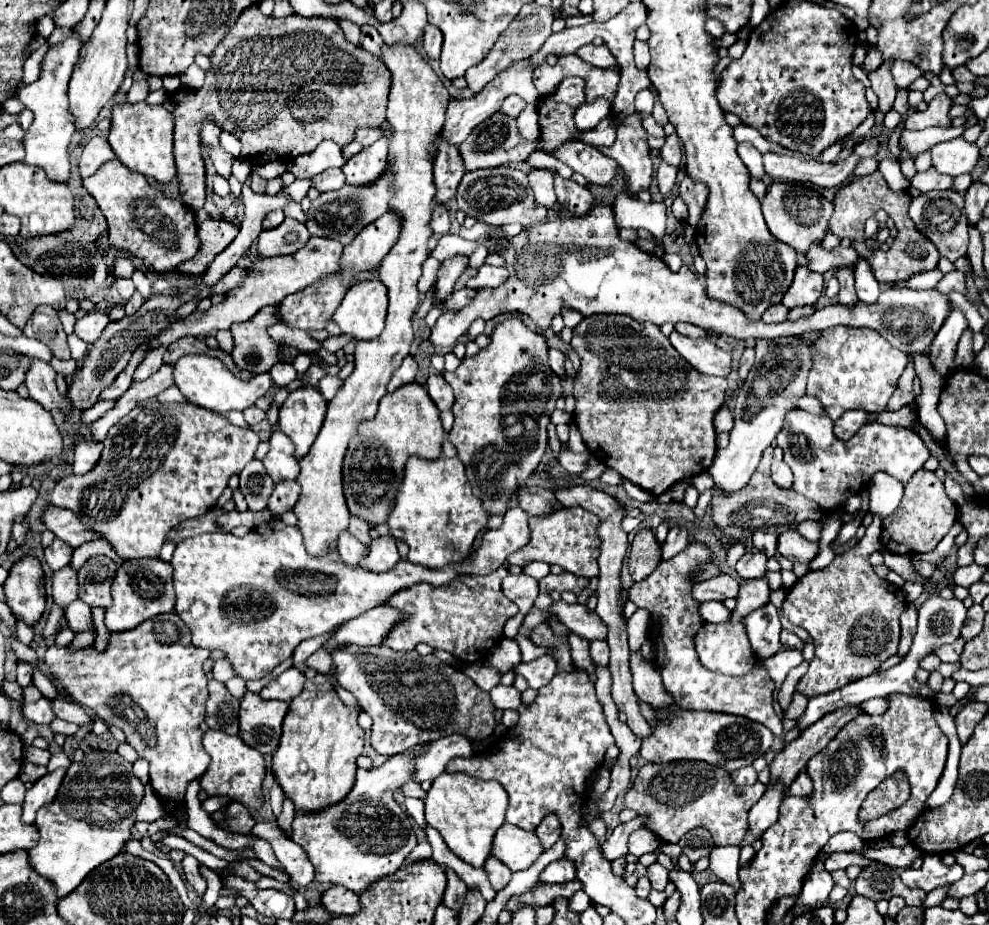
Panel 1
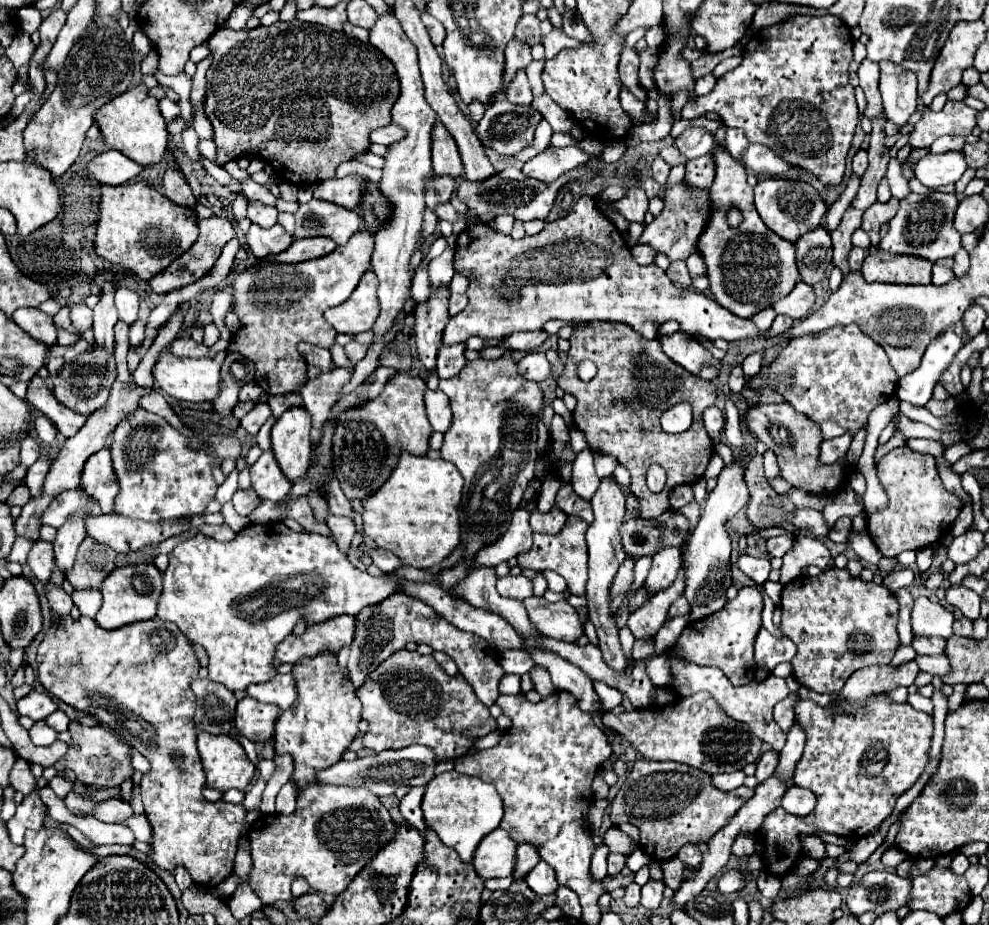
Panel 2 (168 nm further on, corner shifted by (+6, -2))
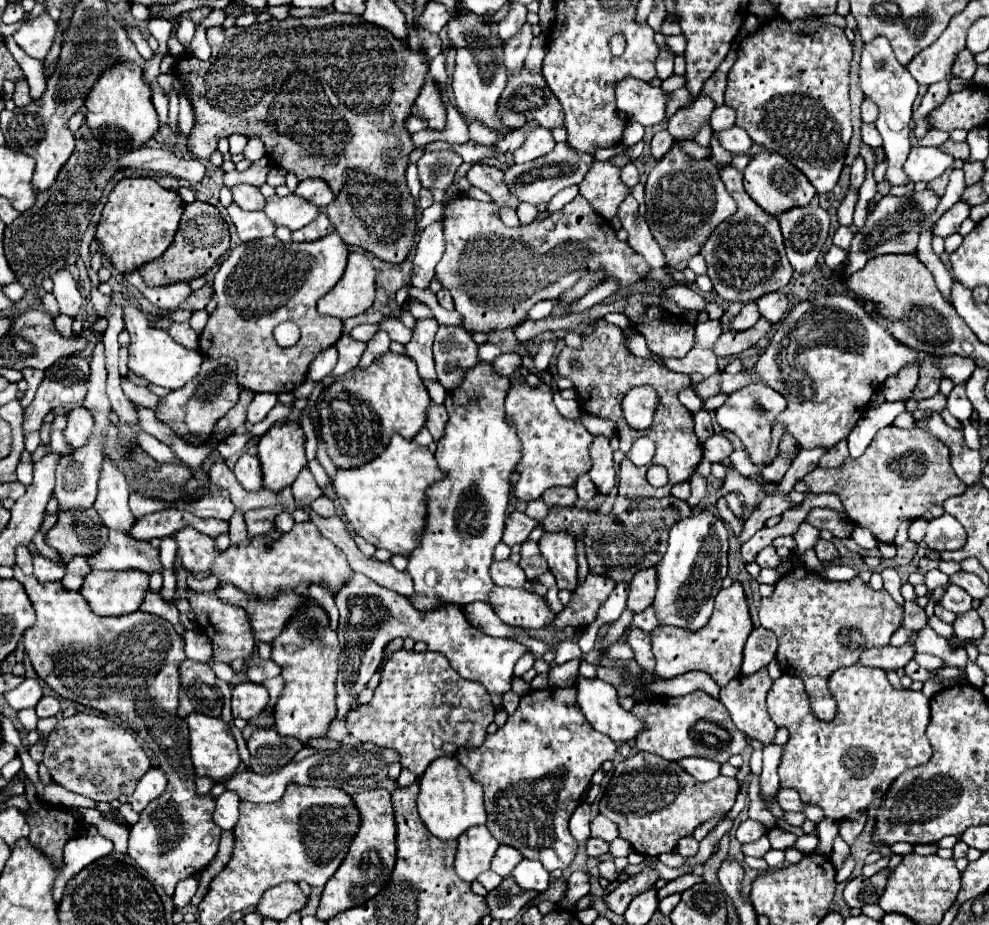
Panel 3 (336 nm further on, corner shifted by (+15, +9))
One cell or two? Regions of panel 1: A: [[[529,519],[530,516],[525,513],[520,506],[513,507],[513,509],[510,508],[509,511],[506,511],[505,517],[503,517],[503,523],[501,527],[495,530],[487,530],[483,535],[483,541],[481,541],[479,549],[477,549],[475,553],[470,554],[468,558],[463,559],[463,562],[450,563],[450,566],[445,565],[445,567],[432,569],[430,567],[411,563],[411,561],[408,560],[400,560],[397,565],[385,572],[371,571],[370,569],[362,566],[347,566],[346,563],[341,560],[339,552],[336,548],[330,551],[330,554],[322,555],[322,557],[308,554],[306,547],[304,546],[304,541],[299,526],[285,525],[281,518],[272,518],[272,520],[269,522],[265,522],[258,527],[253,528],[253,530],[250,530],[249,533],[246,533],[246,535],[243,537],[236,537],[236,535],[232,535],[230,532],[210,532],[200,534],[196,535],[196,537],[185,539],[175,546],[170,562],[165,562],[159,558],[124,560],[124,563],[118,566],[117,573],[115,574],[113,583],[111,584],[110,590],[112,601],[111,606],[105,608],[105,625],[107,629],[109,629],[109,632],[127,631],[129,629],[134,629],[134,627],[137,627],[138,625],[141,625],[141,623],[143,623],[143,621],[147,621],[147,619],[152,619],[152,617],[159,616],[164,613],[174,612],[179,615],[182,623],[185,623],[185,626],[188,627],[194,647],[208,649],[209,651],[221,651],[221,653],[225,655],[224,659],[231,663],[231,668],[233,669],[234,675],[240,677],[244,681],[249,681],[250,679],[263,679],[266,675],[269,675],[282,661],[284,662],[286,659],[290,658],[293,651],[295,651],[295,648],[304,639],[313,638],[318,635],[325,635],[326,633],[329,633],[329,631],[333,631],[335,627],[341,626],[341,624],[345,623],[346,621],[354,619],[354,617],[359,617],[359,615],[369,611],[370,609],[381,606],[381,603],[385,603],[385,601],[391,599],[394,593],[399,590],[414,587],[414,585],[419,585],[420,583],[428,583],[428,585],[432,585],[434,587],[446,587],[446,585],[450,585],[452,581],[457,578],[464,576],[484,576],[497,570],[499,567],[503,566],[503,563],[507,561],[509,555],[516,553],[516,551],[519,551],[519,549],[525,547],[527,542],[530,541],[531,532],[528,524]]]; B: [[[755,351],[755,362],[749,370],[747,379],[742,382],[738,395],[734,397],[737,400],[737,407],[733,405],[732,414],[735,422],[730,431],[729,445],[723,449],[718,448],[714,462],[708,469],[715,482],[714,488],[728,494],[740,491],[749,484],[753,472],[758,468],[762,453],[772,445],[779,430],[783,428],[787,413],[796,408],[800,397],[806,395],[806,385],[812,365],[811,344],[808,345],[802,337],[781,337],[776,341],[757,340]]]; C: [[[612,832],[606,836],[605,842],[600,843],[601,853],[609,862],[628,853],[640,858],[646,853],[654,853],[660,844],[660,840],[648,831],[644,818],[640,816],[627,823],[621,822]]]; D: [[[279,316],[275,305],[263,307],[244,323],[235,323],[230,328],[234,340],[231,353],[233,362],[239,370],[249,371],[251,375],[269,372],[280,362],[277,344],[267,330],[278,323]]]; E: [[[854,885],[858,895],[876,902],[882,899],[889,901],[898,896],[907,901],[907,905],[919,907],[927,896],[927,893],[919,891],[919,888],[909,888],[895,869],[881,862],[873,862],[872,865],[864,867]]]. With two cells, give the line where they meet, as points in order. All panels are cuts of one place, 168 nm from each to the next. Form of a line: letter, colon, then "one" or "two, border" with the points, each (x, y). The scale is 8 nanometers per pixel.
A: two, border (170, 561), (172, 566), (174, 611)
B: one
C: two, border (645, 828), (636, 829), (627, 838), (628, 852)
D: one
E: one

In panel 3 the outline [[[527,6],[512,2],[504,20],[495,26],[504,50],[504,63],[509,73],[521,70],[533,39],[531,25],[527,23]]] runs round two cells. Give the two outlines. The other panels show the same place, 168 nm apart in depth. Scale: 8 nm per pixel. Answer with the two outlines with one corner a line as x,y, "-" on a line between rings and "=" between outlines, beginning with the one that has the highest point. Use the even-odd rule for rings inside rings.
512,2
510,11
506,14
504,20
495,26
495,32
501,40
508,40
514,34
523,29
523,25
527,23
529,12
527,6
518,2
=
526,23
523,25
523,29
514,34
512,38
503,40
504,63
509,73
521,70
522,65
525,63
526,55
530,51
532,39
533,31
531,25

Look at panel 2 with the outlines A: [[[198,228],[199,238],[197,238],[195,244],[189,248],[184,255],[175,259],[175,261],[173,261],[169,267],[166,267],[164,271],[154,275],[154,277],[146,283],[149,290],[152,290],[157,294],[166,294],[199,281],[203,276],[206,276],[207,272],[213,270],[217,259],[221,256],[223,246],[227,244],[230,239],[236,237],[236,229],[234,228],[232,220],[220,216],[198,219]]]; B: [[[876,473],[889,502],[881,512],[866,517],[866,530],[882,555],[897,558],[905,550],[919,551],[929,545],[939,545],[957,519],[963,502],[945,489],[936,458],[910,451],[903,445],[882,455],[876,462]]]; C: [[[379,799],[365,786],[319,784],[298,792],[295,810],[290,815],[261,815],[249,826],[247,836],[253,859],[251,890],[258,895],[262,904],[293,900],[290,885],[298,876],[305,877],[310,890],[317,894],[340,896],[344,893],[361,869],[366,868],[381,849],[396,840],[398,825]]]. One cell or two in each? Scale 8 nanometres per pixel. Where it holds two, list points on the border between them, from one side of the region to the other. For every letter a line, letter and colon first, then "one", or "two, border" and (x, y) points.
A: one
B: one
C: one

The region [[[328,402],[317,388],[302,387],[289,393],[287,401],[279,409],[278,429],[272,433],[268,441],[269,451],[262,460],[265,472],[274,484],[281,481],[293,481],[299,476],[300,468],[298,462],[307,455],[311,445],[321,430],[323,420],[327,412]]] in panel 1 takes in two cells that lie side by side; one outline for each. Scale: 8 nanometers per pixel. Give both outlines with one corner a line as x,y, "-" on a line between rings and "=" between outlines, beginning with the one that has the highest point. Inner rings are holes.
302,387
289,393
279,409
278,429
287,435
294,446
294,459
298,462
307,455
321,430
328,402
317,388
=
275,430
268,442
270,448
262,460
267,475
271,477
274,484
296,480
300,468
293,456
294,446
291,439
281,431

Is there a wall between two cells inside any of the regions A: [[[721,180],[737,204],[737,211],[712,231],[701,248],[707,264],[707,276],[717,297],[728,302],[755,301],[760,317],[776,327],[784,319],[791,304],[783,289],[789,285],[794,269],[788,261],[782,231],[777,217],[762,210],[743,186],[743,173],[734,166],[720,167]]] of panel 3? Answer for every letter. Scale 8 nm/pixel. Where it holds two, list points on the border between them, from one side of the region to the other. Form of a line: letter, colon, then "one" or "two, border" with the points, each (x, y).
A: two, border (782, 291), (766, 293), (755, 301)

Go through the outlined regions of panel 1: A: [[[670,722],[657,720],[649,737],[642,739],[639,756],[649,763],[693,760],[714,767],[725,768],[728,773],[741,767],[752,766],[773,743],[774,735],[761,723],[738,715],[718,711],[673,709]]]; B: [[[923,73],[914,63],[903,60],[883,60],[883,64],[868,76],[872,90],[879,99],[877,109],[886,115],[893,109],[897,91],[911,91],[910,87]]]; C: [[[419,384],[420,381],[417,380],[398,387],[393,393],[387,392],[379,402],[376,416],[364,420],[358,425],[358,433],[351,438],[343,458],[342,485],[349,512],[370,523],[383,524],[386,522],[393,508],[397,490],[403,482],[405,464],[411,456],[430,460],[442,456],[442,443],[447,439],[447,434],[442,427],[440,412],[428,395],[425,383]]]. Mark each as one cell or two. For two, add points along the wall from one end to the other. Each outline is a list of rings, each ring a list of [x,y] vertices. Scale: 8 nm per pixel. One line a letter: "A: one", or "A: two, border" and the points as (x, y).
A: one
B: two, border (892, 60), (889, 66), (890, 74), (894, 85), (898, 89)
C: one

